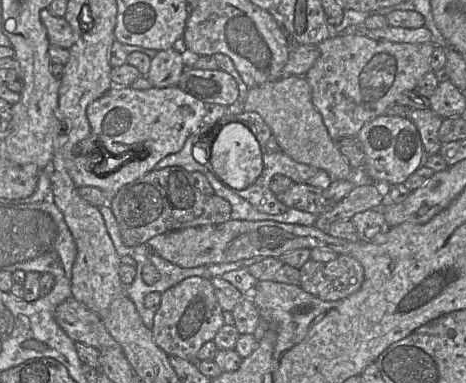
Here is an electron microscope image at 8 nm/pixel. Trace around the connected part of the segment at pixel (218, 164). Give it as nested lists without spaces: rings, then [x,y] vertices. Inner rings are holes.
[[[239,122],[226,125],[212,145],[210,165],[222,184],[231,189],[245,189],[254,184],[263,171],[263,154],[251,130]]]

